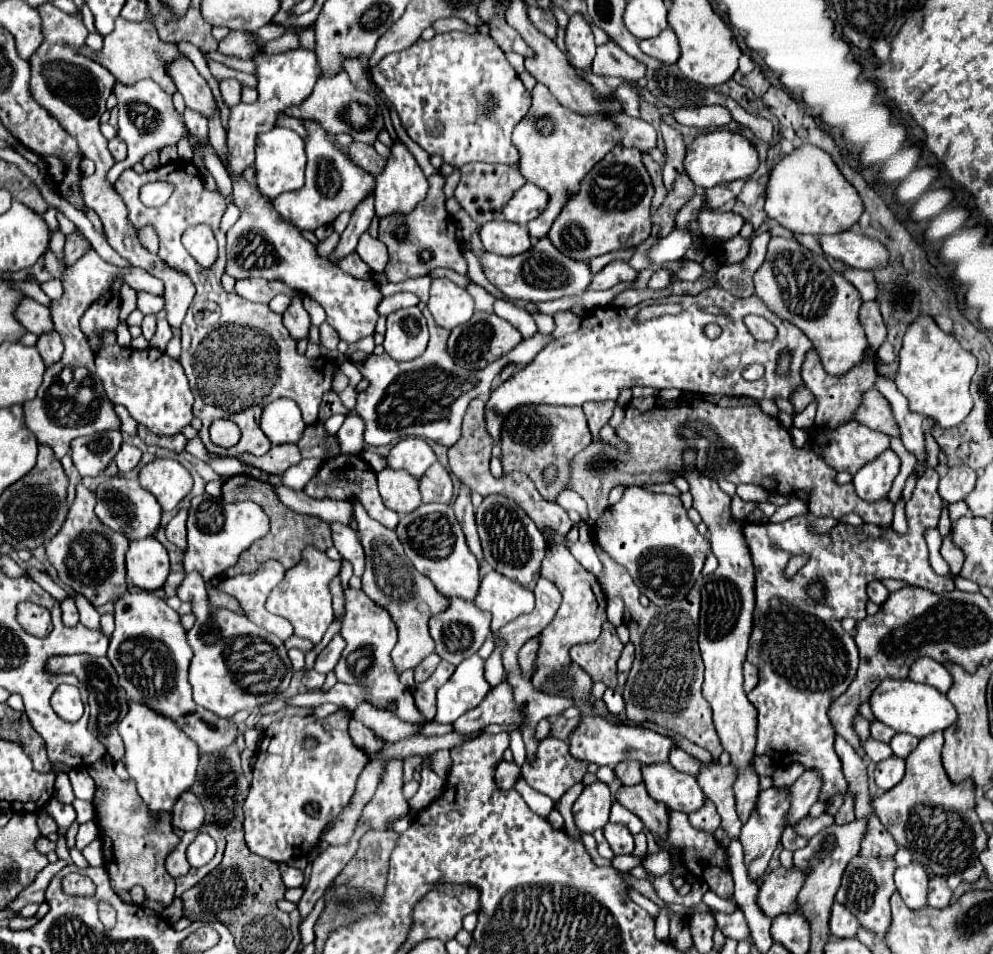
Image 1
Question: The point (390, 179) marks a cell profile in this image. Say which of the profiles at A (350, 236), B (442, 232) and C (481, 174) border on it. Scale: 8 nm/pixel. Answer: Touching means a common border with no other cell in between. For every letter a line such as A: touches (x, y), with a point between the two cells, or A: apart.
A: touches (373, 203)
B: touches (415, 207)
C: apart

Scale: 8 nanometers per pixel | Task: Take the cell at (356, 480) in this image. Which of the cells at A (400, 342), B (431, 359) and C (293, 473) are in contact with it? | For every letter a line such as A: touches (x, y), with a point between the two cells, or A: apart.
A: apart
B: touches (350, 454)
C: touches (313, 475)

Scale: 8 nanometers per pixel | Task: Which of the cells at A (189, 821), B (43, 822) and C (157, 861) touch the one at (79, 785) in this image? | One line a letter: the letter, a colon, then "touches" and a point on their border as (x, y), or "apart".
A: apart
B: apart
C: touches (91, 776)

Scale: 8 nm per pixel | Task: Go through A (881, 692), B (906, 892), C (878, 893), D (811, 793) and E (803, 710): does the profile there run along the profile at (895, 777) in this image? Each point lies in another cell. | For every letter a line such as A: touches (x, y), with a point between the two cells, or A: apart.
A: apart
B: apart
C: apart
D: apart
E: apart

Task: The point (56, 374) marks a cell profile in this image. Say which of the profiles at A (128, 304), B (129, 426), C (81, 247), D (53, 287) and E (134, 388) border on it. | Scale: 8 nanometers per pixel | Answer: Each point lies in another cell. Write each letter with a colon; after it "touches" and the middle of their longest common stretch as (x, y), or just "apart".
A: touches (130, 286)
B: touches (118, 417)
C: touches (80, 257)
D: touches (62, 292)
E: touches (100, 380)

